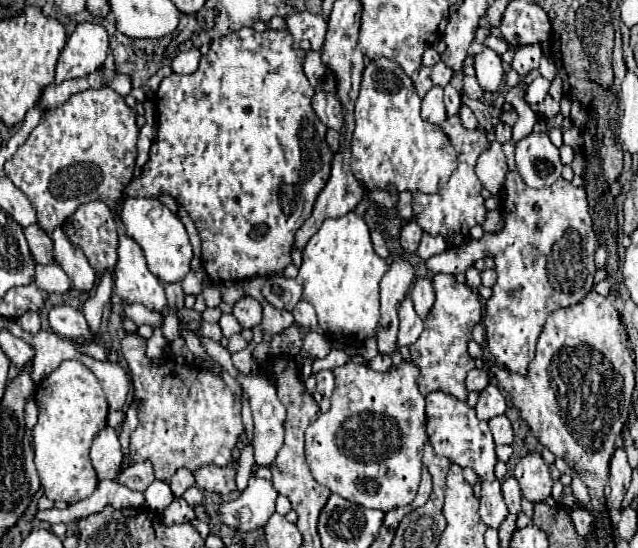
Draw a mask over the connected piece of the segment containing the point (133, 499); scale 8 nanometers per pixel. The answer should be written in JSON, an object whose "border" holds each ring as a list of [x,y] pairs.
{"border":[[[117,478],[111,480],[99,480],[93,496],[79,500],[77,504],[69,504],[65,510],[39,510],[37,518],[45,520],[49,524],[67,524],[71,520],[81,520],[85,516],[101,512],[105,506],[113,508],[141,508],[145,504],[143,492],[133,492],[125,488],[123,484],[117,484]]]}

